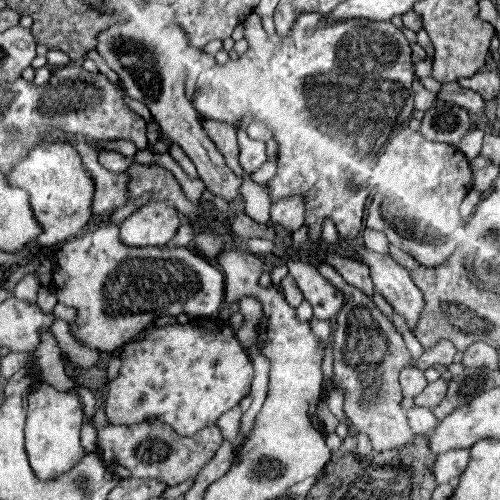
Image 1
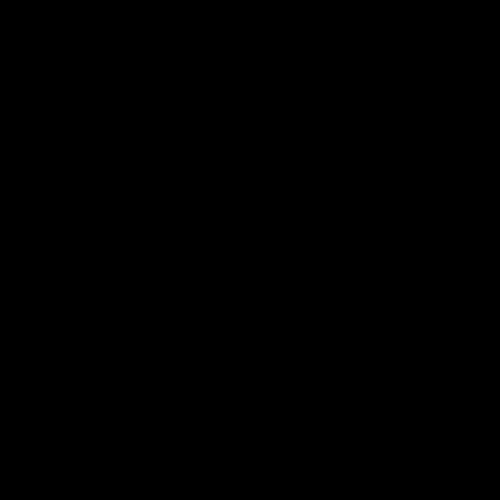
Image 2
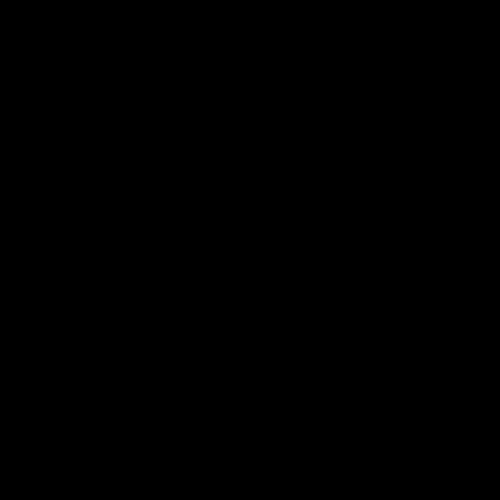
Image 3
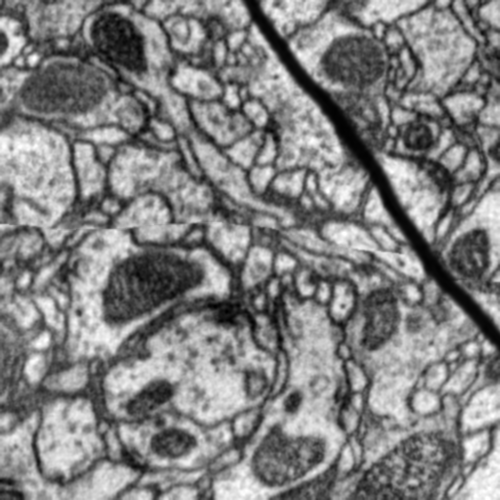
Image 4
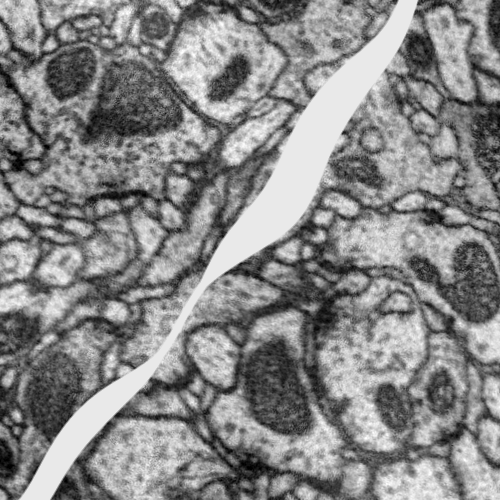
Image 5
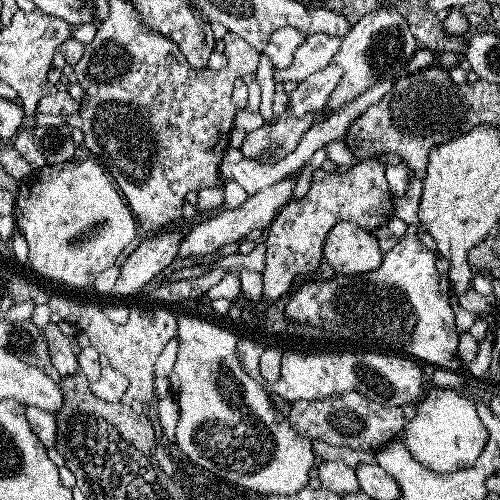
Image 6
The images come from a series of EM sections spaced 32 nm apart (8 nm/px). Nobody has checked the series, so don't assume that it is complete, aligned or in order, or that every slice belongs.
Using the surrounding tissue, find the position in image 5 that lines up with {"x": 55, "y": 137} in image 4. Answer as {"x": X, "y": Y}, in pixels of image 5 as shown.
{"x": 120, "y": 428}

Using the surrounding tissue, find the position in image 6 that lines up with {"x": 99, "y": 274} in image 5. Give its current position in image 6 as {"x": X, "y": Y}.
{"x": 305, "y": 133}

